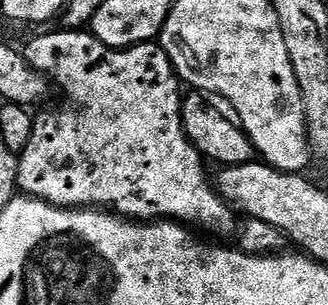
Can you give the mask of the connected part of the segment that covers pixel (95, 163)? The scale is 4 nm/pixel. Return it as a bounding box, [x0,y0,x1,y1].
[17,31,230,229]

